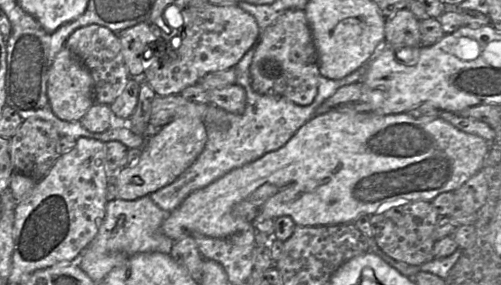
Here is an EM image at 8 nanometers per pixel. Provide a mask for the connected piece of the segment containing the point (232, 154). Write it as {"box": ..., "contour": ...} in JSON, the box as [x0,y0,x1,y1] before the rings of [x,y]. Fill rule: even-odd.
{"box":[149,46,369,213],"contour":[[[255,46],[250,48],[235,66],[236,83],[246,93],[246,107],[243,114],[228,113],[228,127],[207,126],[208,140],[204,151],[195,163],[189,167],[176,181],[149,195],[162,210],[168,213],[178,208],[194,191],[202,189],[219,180],[230,171],[249,164],[265,154],[284,146],[298,129],[308,122],[317,108],[338,89],[346,85],[360,82],[366,75],[369,62],[355,72],[338,80],[319,75],[317,95],[307,106],[297,105],[280,96],[261,95],[255,92],[250,83],[250,65]]]}

